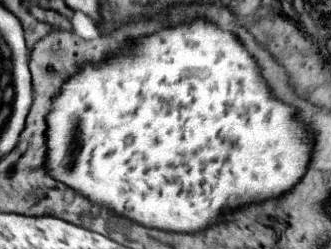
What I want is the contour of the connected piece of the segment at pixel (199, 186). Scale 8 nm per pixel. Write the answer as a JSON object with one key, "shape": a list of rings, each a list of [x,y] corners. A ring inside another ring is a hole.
{"shape":[[[195,20],[193,24],[181,24],[177,28],[167,28],[153,36],[141,38],[135,42],[135,46],[125,48],[123,56],[103,60],[99,66],[93,66],[93,64],[83,66],[79,74],[73,76],[63,86],[61,94],[55,96],[55,100],[51,102],[51,112],[47,116],[47,148],[49,148],[47,168],[51,170],[51,176],[67,184],[69,188],[77,190],[79,194],[87,196],[95,204],[111,208],[117,214],[149,228],[171,230],[171,232],[199,232],[207,228],[209,224],[217,222],[219,214],[227,208],[227,202],[231,196],[235,196],[235,206],[239,206],[239,204],[261,202],[267,198],[277,198],[289,192],[307,172],[307,164],[309,164],[307,160],[311,156],[313,146],[311,146],[311,132],[303,128],[303,122],[295,118],[295,110],[291,106],[273,98],[271,90],[265,86],[259,74],[259,68],[255,66],[245,46],[233,34],[217,28],[215,24]],[[191,94],[203,94],[203,104],[193,102]]]}

